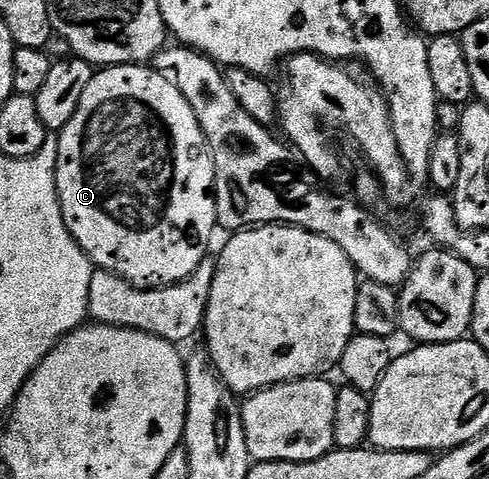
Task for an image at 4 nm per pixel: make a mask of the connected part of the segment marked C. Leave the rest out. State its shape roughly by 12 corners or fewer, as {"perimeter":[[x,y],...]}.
{"perimeter":[[144,64],[93,73],[56,191],[93,267],[186,280],[212,147]]}

